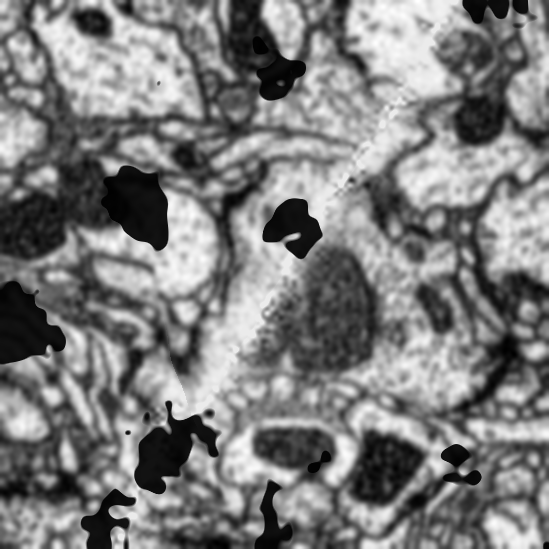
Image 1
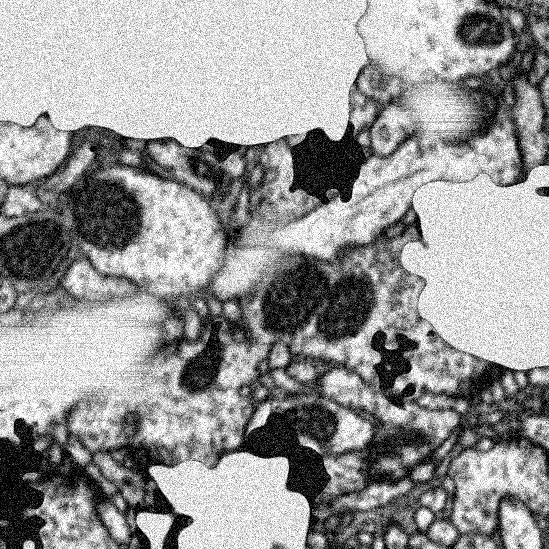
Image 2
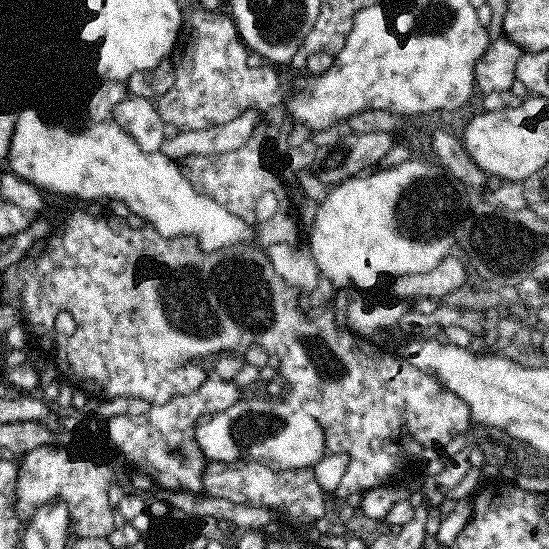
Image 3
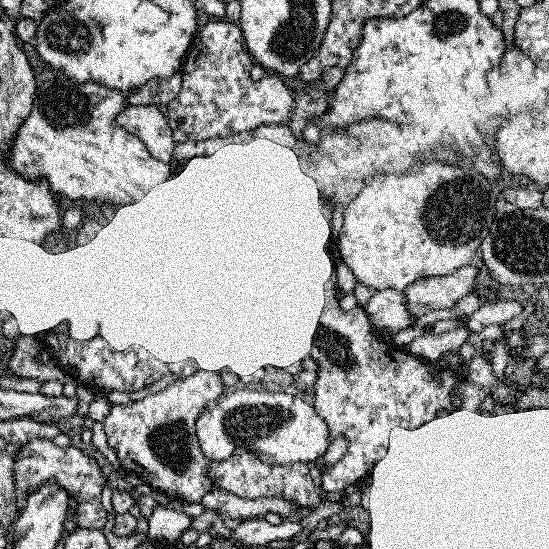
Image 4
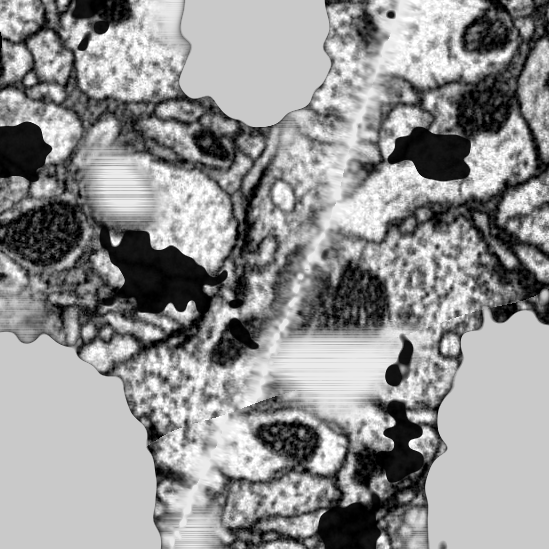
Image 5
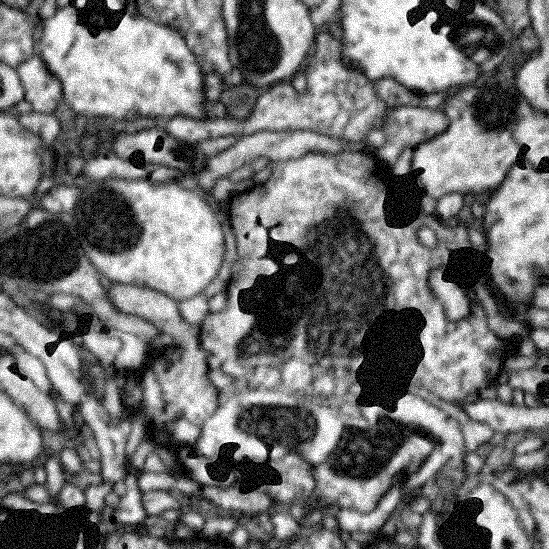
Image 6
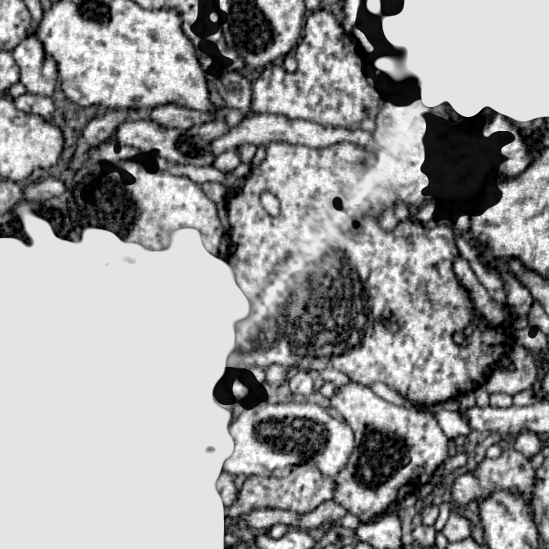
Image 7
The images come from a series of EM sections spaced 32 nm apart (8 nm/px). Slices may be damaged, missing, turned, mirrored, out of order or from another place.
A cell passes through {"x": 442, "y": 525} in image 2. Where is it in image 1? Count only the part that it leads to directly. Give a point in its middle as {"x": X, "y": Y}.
{"x": 429, "y": 547}

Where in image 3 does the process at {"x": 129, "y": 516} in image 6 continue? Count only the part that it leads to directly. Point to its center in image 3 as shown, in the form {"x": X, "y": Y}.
{"x": 402, "y": 513}

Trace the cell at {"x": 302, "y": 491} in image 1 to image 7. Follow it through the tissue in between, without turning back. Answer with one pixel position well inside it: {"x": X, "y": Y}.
{"x": 304, "y": 488}

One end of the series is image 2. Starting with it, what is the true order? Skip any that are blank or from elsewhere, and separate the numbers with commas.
2, 3, 5, 4, 7, 1, 6

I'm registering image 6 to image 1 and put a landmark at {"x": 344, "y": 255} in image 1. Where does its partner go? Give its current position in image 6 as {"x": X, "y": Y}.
{"x": 359, "y": 242}

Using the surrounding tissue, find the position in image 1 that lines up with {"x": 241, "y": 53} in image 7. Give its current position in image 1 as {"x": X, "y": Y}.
{"x": 243, "y": 67}

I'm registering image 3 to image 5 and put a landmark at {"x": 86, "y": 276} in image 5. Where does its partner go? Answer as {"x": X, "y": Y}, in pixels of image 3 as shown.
{"x": 463, "y": 286}

